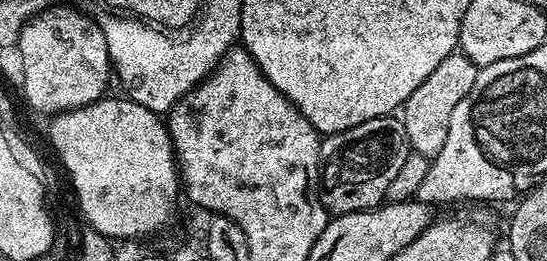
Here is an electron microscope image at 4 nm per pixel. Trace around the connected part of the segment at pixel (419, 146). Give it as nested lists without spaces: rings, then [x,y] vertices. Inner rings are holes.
[[[454,51],[449,58],[444,58],[437,70],[409,94],[409,98],[403,103],[401,119],[405,126],[407,143],[410,151],[416,156],[434,158],[445,146],[445,137],[449,134],[449,118],[453,118],[453,106],[473,90],[473,82],[477,82],[477,74],[480,68],[473,62],[469,62],[467,55],[461,51]]]

